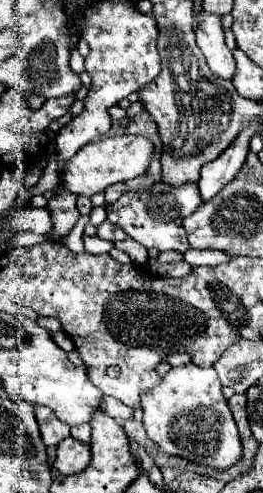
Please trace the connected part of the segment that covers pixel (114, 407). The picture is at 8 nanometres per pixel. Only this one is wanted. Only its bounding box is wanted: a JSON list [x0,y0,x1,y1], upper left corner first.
[102,396,134,422]

